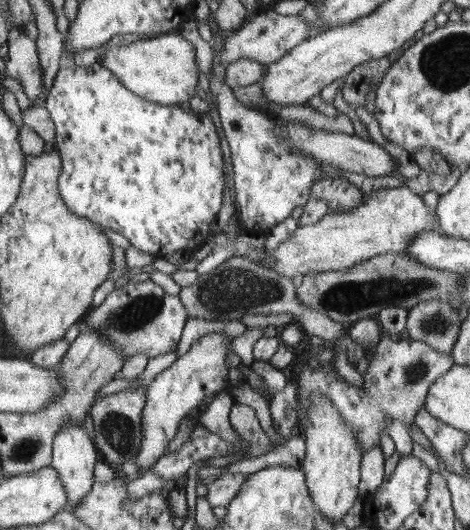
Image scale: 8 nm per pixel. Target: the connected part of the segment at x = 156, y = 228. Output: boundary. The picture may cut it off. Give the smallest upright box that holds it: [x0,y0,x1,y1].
[43,61,226,258]

